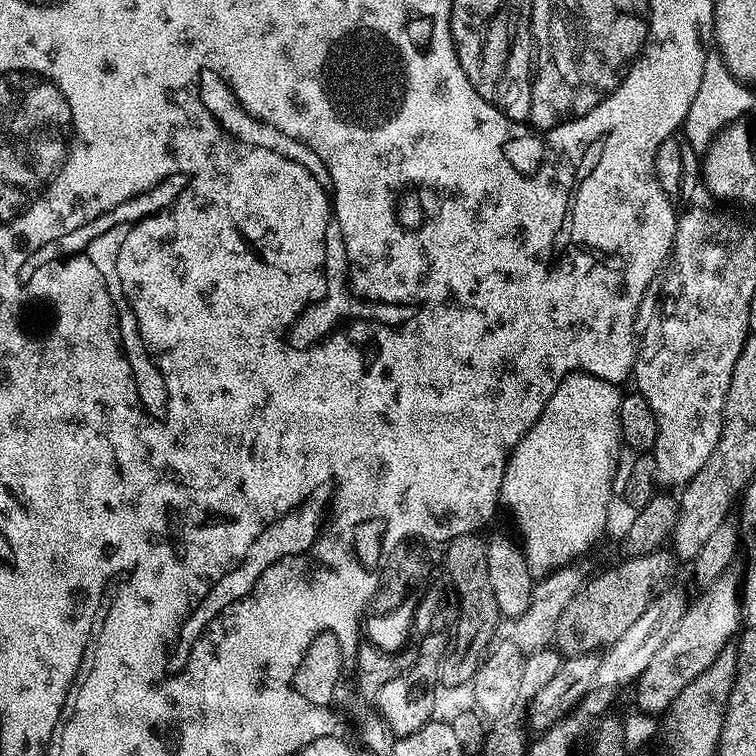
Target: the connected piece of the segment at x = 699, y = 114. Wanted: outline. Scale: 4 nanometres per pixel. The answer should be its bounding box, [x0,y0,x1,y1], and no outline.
[682,54,752,153]

